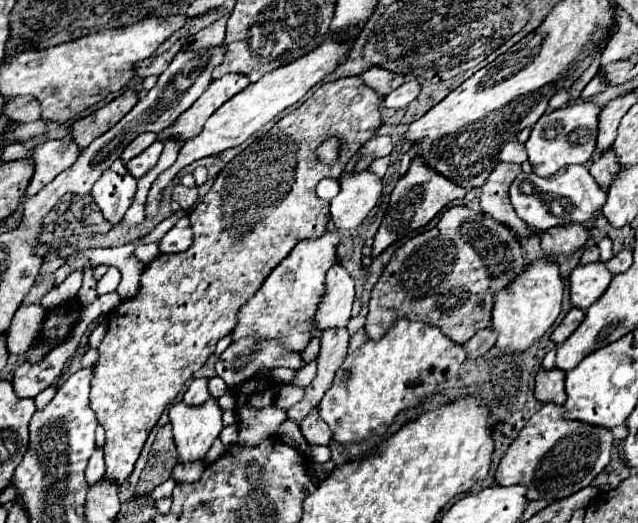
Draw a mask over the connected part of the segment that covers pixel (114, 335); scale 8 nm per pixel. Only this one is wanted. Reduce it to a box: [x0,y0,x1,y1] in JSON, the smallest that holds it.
[91,76,381,484]

